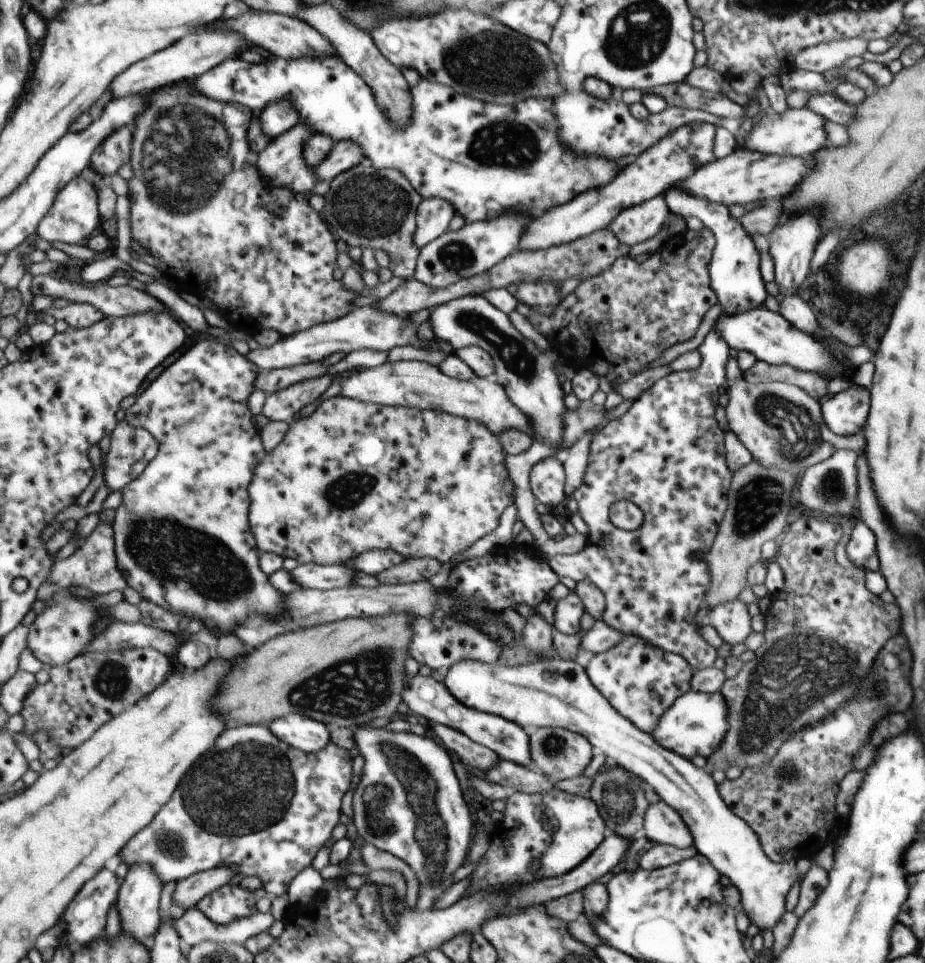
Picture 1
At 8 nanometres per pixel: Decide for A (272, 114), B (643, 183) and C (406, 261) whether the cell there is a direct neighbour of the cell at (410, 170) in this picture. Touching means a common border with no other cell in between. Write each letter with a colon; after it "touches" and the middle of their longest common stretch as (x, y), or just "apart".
A: touches (290, 101)
B: touches (581, 193)
C: touches (382, 168)

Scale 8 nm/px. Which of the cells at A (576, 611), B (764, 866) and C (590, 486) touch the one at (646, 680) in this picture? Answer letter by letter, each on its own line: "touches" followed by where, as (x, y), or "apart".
A: apart
B: touches (613, 706)
C: touches (678, 655)

